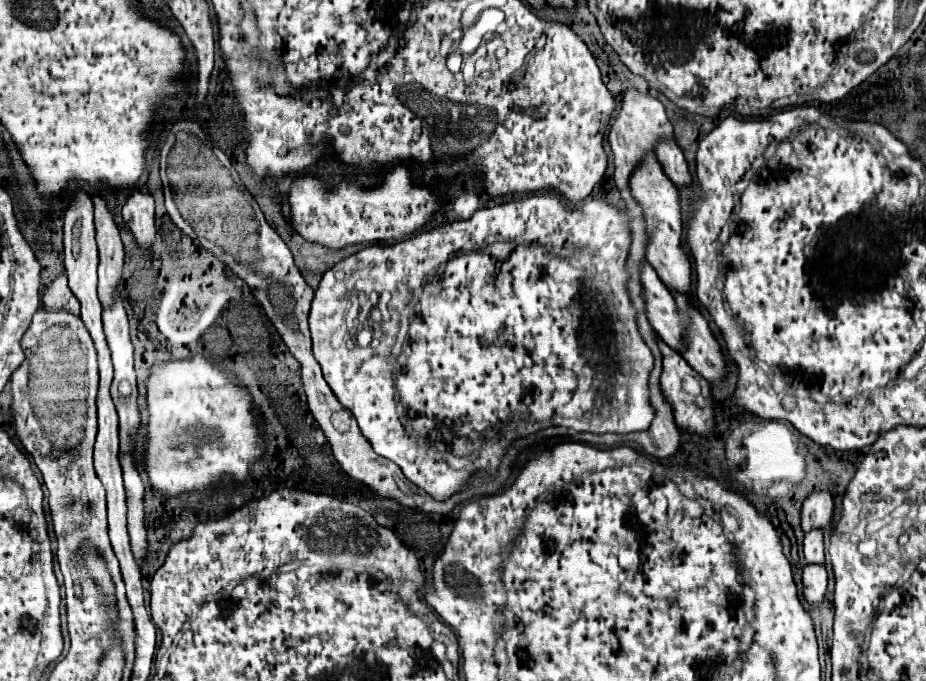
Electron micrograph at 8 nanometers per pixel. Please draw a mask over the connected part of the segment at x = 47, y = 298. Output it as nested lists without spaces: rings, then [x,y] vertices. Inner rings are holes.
[[[58,274],[52,280],[52,284],[46,286],[46,290],[40,294],[40,298],[42,298],[42,304],[50,310],[68,310],[72,314],[80,314],[80,302],[68,288],[66,274]]]

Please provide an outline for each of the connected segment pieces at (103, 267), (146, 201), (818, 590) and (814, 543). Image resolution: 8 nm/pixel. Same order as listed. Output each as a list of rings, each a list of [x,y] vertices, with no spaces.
[[[100,194],[92,196],[94,220],[96,220],[96,244],[100,252],[98,264],[98,296],[104,306],[112,304],[112,292],[120,282],[124,264],[124,246],[106,200]]]
[[[140,188],[130,190],[124,206],[122,216],[132,230],[136,242],[142,248],[148,248],[156,236],[154,228],[154,198],[150,192],[144,192]]]
[[[806,564],[802,582],[804,582],[804,598],[810,604],[822,602],[822,598],[826,594],[826,586],[828,586],[828,576],[826,576],[824,564]]]
[[[814,528],[804,534],[804,556],[806,556],[806,562],[824,562],[822,530]]]

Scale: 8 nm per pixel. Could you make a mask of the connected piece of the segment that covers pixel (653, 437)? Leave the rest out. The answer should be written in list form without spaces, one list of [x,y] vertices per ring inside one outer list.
[[[642,322],[638,324],[638,330],[646,342],[646,346],[652,350],[652,356],[654,356],[654,368],[650,372],[650,378],[648,378],[648,390],[650,390],[650,406],[654,408],[654,420],[650,424],[648,430],[642,430],[642,432],[632,432],[632,434],[604,434],[604,436],[596,436],[594,444],[622,444],[622,442],[636,442],[640,444],[648,454],[656,456],[656,458],[668,458],[672,454],[676,454],[678,446],[680,446],[680,434],[678,434],[678,428],[674,424],[674,416],[672,416],[672,408],[664,402],[664,396],[662,396],[662,390],[658,386],[658,378],[660,378],[660,372],[662,372],[662,356],[660,356],[660,350],[658,346],[654,344],[654,330],[650,326],[650,322]]]

